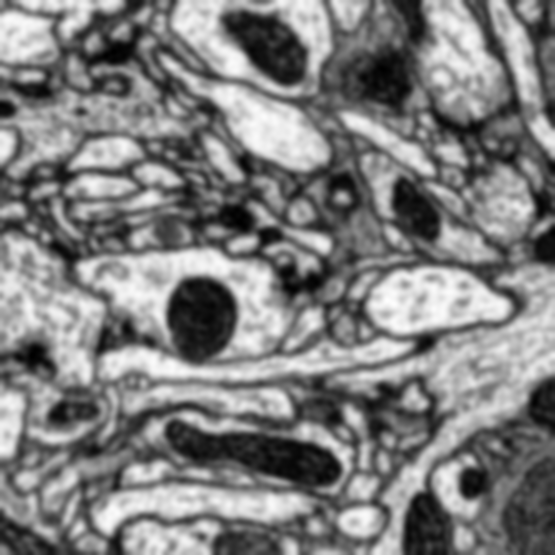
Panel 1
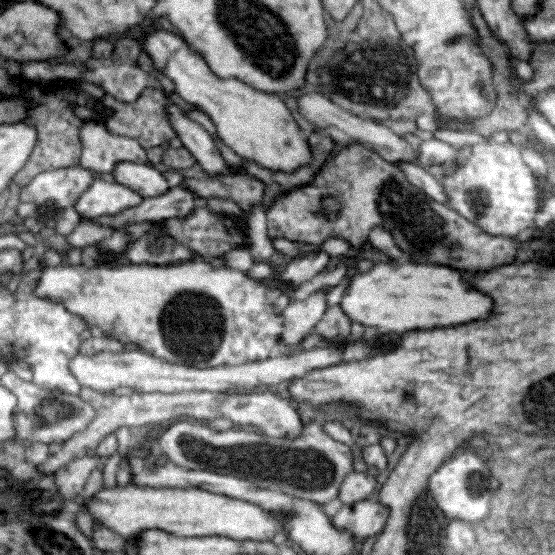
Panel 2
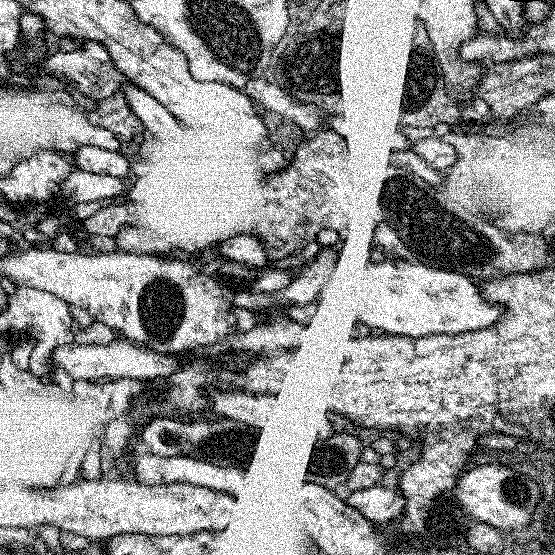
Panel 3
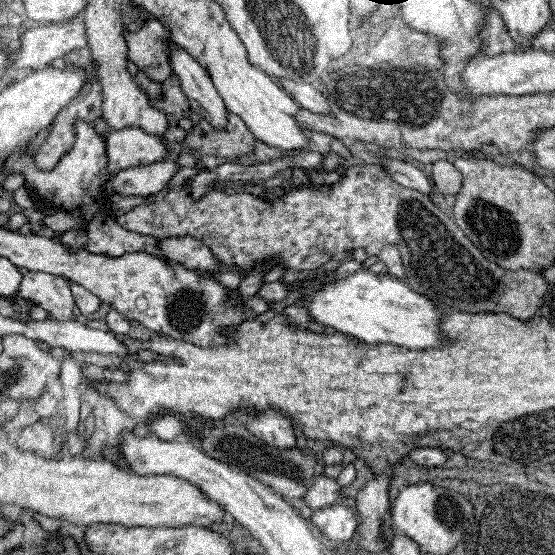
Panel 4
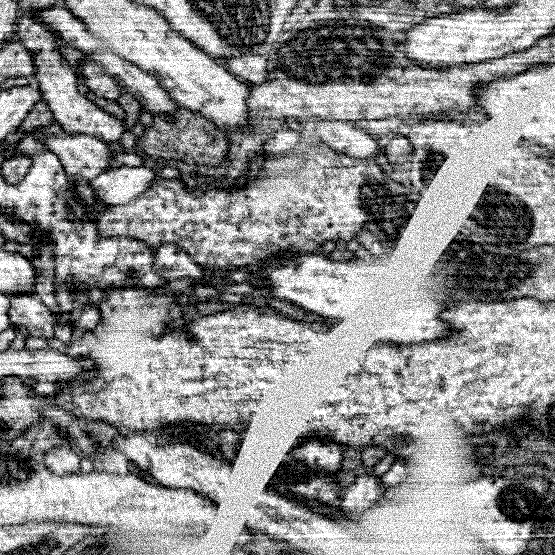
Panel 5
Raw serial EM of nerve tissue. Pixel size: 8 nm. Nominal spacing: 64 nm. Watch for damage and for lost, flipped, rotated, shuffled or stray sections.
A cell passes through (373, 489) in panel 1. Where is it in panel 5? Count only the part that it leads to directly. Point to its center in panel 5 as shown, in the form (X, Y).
(367, 491)

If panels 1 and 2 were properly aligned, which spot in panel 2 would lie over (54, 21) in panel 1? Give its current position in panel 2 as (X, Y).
(70, 14)

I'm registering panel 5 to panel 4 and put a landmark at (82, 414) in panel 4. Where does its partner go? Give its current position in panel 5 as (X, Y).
(97, 434)

